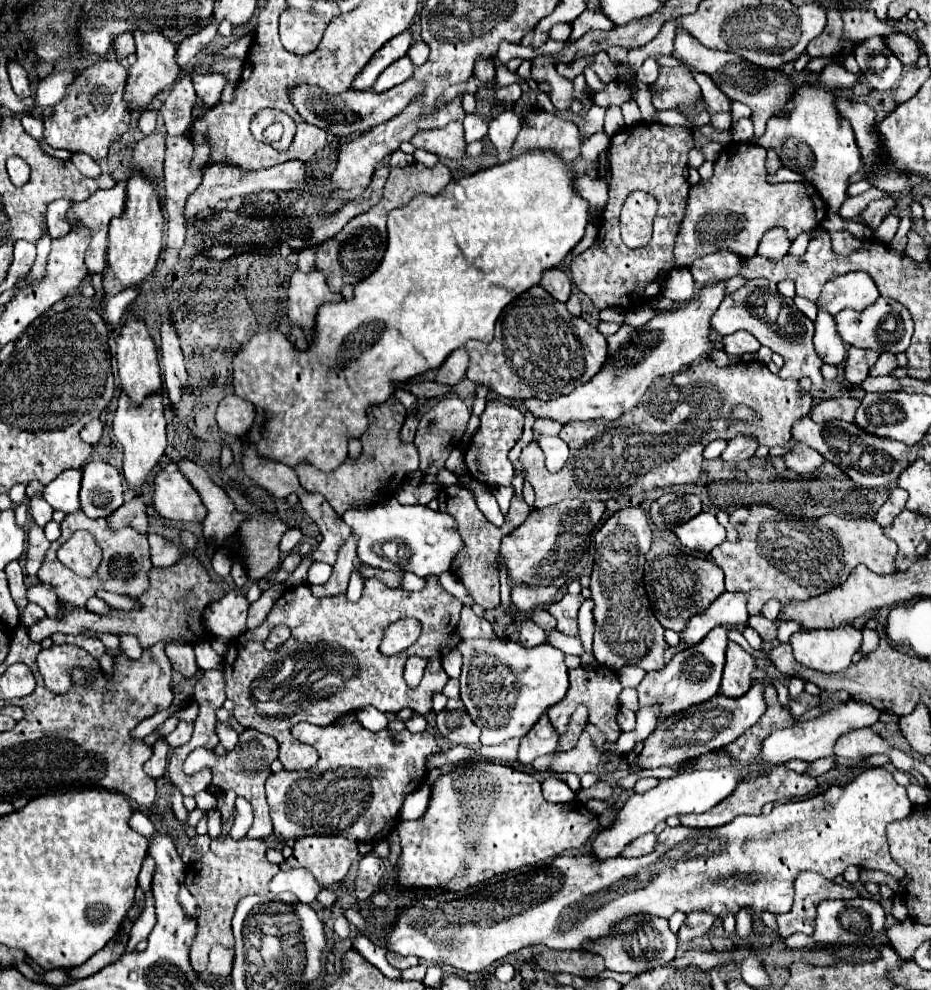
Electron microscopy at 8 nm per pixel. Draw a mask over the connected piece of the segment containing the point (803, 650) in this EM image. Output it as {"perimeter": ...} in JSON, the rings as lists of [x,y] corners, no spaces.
{"perimeter":[[[853,627],[797,631],[791,637],[795,659],[823,673],[847,671],[851,665],[851,657],[859,649],[859,645],[861,631]]]}

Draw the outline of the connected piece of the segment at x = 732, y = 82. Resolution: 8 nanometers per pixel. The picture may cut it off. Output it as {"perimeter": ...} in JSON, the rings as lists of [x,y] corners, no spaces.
{"perimeter":[[[679,29],[675,35],[673,57],[677,57],[681,63],[693,67],[695,71],[709,75],[713,79],[713,83],[717,87],[721,87],[721,91],[731,101],[745,103],[753,111],[755,135],[763,135],[763,129],[765,129],[765,123],[769,121],[769,117],[783,115],[787,101],[795,95],[795,91],[799,87],[791,75],[783,73],[783,69],[765,69],[765,67],[759,67],[759,65],[745,61],[743,57],[739,57],[735,53],[721,53],[721,51],[707,49],[695,37],[691,37],[685,29]]]}

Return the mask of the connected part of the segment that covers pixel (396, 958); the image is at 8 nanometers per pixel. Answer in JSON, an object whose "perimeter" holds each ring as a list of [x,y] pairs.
{"perimeter":[[[387,953],[387,961],[395,967],[395,969],[407,969],[407,967],[415,967],[419,965],[419,959],[417,957],[403,957],[403,955],[395,955],[395,953]]]}

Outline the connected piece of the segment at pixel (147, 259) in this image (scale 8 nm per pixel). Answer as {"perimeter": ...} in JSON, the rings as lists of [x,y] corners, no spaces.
{"perimeter":[[[131,177],[127,185],[127,211],[119,219],[111,219],[109,223],[109,251],[107,263],[113,273],[113,279],[123,289],[139,287],[145,277],[149,277],[157,265],[161,253],[161,233],[163,233],[163,211],[159,201],[155,199],[155,191],[151,183],[139,177]]]}

